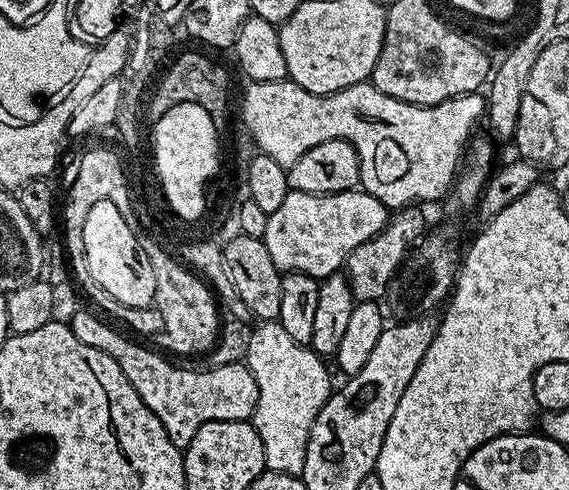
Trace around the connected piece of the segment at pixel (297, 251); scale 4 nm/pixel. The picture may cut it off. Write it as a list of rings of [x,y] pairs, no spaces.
[[[363,188],[337,194],[311,194],[289,190],[282,205],[274,208],[266,220],[263,236],[270,260],[282,272],[308,274],[323,280],[337,273],[347,263],[358,244],[366,244],[387,224],[389,207]]]

